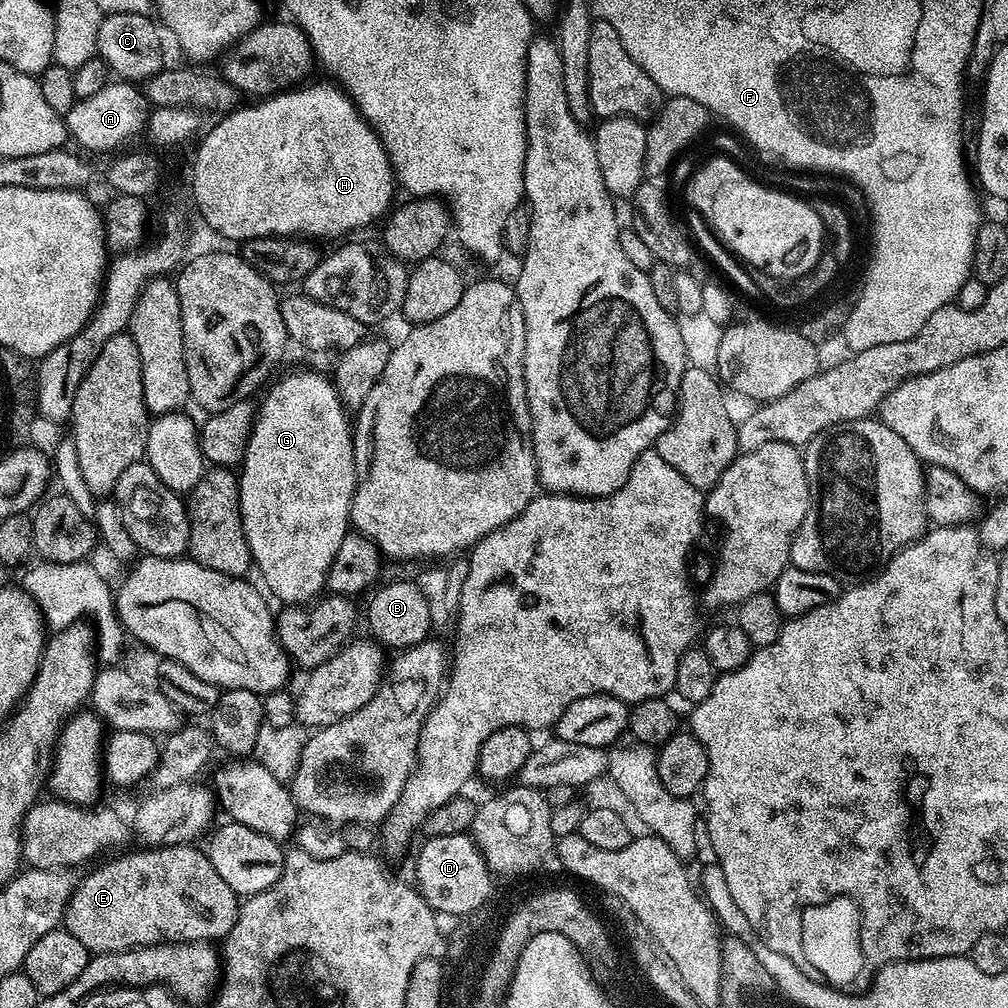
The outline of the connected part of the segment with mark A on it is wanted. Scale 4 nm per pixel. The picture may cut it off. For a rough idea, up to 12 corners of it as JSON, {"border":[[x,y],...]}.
{"border":[[109,82],[63,117],[85,153],[143,133],[150,105],[135,83]]}

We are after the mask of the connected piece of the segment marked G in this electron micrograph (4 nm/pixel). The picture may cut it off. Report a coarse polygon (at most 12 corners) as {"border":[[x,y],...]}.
{"border":[[320,372],[267,385],[238,465],[263,587],[325,591],[353,425]]}

